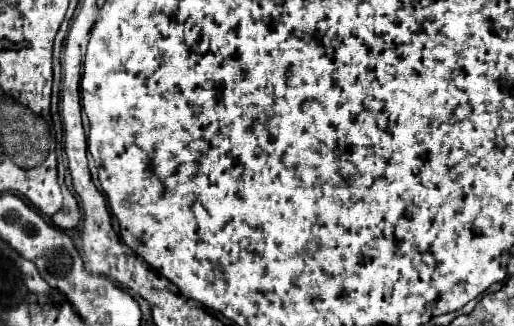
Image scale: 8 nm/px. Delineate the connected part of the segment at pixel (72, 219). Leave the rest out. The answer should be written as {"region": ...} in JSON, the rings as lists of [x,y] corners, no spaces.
{"region":[[[61,182],[63,186],[63,194],[65,194],[65,200],[63,200],[63,208],[51,216],[53,224],[61,230],[69,230],[69,228],[75,228],[81,220],[81,212],[79,212],[79,204],[75,200],[75,196],[67,190],[67,186]]]}

